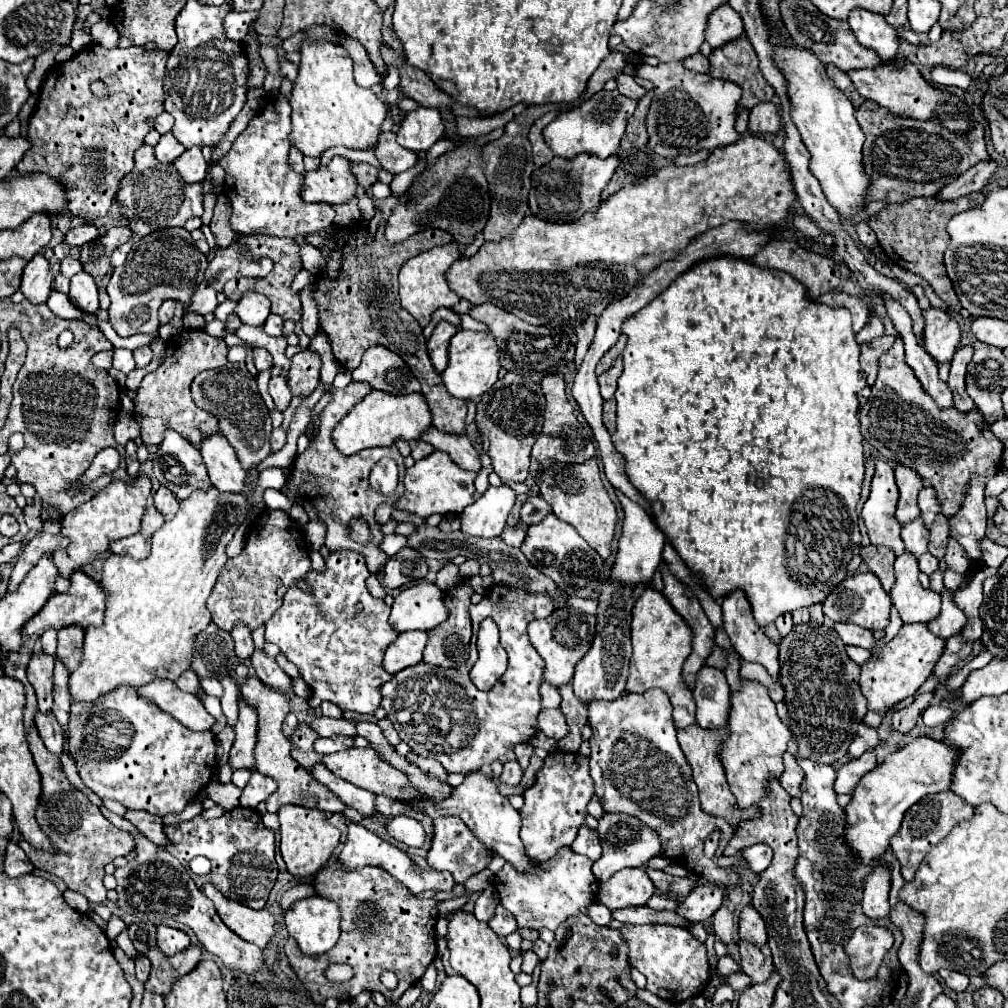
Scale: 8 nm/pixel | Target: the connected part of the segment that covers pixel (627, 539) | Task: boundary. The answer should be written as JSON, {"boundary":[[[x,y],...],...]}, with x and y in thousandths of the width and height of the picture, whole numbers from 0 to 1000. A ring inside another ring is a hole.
{"boundary":[[[612,487],[612,495],[616,499],[616,505],[620,509],[616,519],[616,533],[614,533],[614,547],[608,561],[608,574],[614,578],[640,578],[648,572],[652,561],[656,559],[656,547],[660,541],[660,531],[656,531],[654,523],[648,519],[646,511],[630,497],[620,493],[616,487]]]}

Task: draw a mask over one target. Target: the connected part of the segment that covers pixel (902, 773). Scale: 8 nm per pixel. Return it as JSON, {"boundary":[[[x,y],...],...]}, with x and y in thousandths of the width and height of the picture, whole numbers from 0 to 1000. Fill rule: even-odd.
{"boundary":[[[908,731],[896,743],[880,749],[874,759],[854,771],[848,785],[844,787],[844,797],[836,803],[840,811],[836,830],[846,842],[846,848],[854,852],[854,856],[864,858],[880,844],[884,830],[894,820],[898,805],[906,797],[910,797],[922,787],[941,783],[945,769],[945,753],[949,753],[949,749],[951,747],[945,741],[939,741],[934,735],[922,731]]]}

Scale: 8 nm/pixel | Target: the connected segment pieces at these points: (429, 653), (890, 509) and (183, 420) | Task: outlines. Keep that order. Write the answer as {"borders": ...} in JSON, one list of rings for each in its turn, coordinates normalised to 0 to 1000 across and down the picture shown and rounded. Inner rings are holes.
{"borders":[[[[461,574],[455,582],[445,584],[441,588],[441,598],[445,602],[445,614],[438,620],[434,620],[430,626],[426,626],[426,636],[420,646],[420,656],[426,660],[434,660],[439,664],[453,664],[457,658],[463,656],[463,644],[465,644],[465,634],[467,634],[467,614],[465,614],[465,592],[469,590],[469,584],[465,582],[465,574]]],[[[870,457],[870,465],[864,477],[864,491],[860,499],[856,501],[856,515],[860,523],[860,531],[866,541],[878,541],[888,551],[894,551],[898,547],[898,541],[894,539],[892,527],[894,521],[888,513],[888,503],[890,503],[890,481],[888,481],[888,471],[882,459]]],[[[182,326],[178,332],[170,334],[166,338],[166,350],[164,350],[162,360],[158,362],[156,368],[146,370],[142,374],[140,382],[136,384],[136,394],[132,396],[134,418],[140,424],[142,439],[144,441],[158,441],[164,434],[164,428],[172,426],[197,445],[201,434],[217,430],[215,416],[191,400],[188,382],[195,370],[199,370],[203,366],[217,366],[223,360],[225,360],[223,338],[205,332],[201,326],[195,326],[195,328]]]]}

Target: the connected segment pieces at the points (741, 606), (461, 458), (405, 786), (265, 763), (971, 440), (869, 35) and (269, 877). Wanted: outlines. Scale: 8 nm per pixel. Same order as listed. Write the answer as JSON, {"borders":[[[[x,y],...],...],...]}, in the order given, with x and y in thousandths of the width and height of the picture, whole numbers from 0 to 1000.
{"borders":[[[[727,586],[715,598],[717,602],[717,624],[725,634],[727,644],[733,648],[737,656],[753,658],[761,664],[761,668],[771,674],[773,672],[773,656],[771,656],[771,640],[761,634],[761,630],[751,622],[743,596],[737,586]]],[[[426,424],[424,428],[418,430],[416,436],[422,438],[422,439],[426,439],[426,441],[430,441],[430,443],[436,445],[436,447],[445,449],[447,455],[449,455],[453,461],[457,461],[459,465],[475,469],[475,465],[477,465],[477,455],[475,455],[475,449],[471,447],[471,443],[467,441],[467,438],[465,438],[463,432],[439,430],[439,428],[434,428],[432,424]]],[[[362,741],[362,743],[342,743],[342,745],[336,745],[336,747],[328,747],[328,749],[322,749],[322,761],[332,767],[334,771],[358,781],[358,783],[364,783],[372,789],[382,789],[386,793],[410,793],[410,791],[416,791],[414,785],[410,785],[406,781],[406,777],[402,777],[402,769],[398,769],[398,765],[394,765],[392,761],[388,761],[386,757],[382,757],[368,741]]],[[[245,672],[245,676],[241,680],[237,680],[237,686],[239,686],[239,693],[247,701],[251,701],[255,705],[255,737],[253,737],[253,753],[255,753],[255,759],[253,759],[253,763],[257,767],[263,767],[263,769],[271,771],[275,775],[275,779],[277,779],[277,783],[263,795],[265,797],[265,805],[267,807],[275,807],[277,801],[281,801],[285,797],[318,803],[322,807],[326,807],[326,805],[330,805],[330,807],[332,805],[334,807],[342,805],[344,799],[338,793],[334,793],[334,789],[330,789],[324,781],[318,781],[318,777],[314,777],[307,769],[307,765],[303,765],[287,749],[289,737],[279,727],[279,717],[281,717],[283,709],[287,707],[287,695],[285,695],[285,691],[279,686],[275,686],[275,684],[263,680],[263,678],[259,678],[255,672]]],[[[890,334],[884,346],[872,354],[870,378],[864,394],[852,406],[852,418],[856,434],[872,447],[872,451],[908,465],[926,481],[938,513],[949,509],[961,471],[977,471],[981,475],[989,463],[993,463],[995,443],[981,432],[981,422],[969,406],[961,412],[953,412],[947,404],[934,408],[926,396],[918,394],[906,366],[898,360],[894,334]]],[[[850,7],[842,13],[840,21],[842,27],[846,29],[846,35],[856,47],[870,51],[870,55],[874,55],[878,61],[890,55],[892,49],[890,31],[884,25],[880,25],[880,21],[874,15]]],[[[235,801],[225,805],[217,813],[201,813],[199,809],[189,814],[166,818],[162,824],[168,832],[164,840],[180,858],[188,858],[191,850],[205,850],[209,854],[209,864],[205,868],[191,868],[189,872],[197,882],[201,876],[211,876],[225,892],[243,896],[251,902],[261,902],[275,874],[275,856],[273,856],[273,828],[259,814],[259,809],[253,803]]]]}

